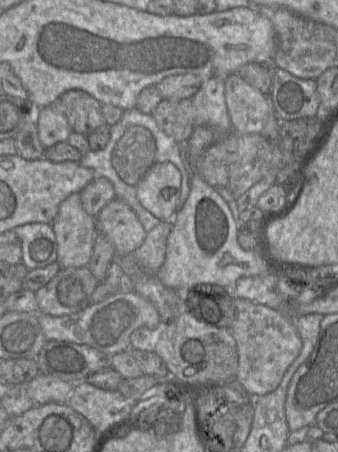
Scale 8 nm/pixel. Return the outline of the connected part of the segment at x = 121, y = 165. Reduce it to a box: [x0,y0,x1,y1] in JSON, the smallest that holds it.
[111,126,156,187]

